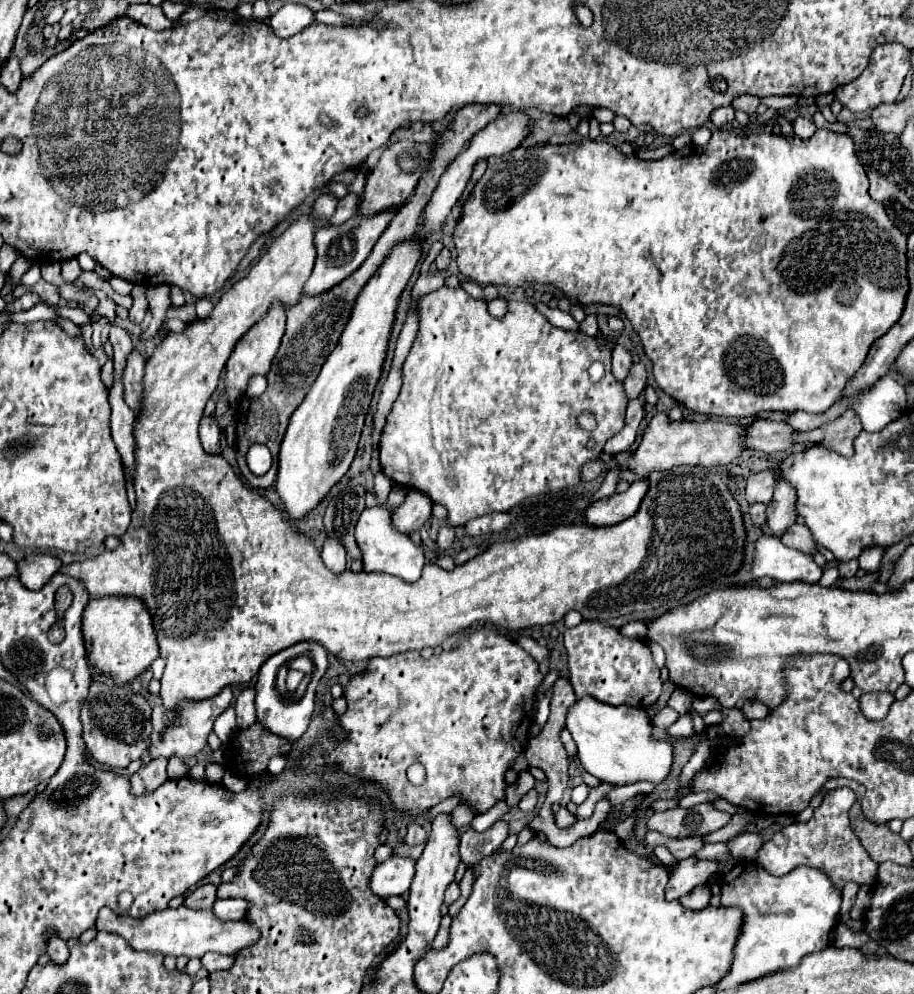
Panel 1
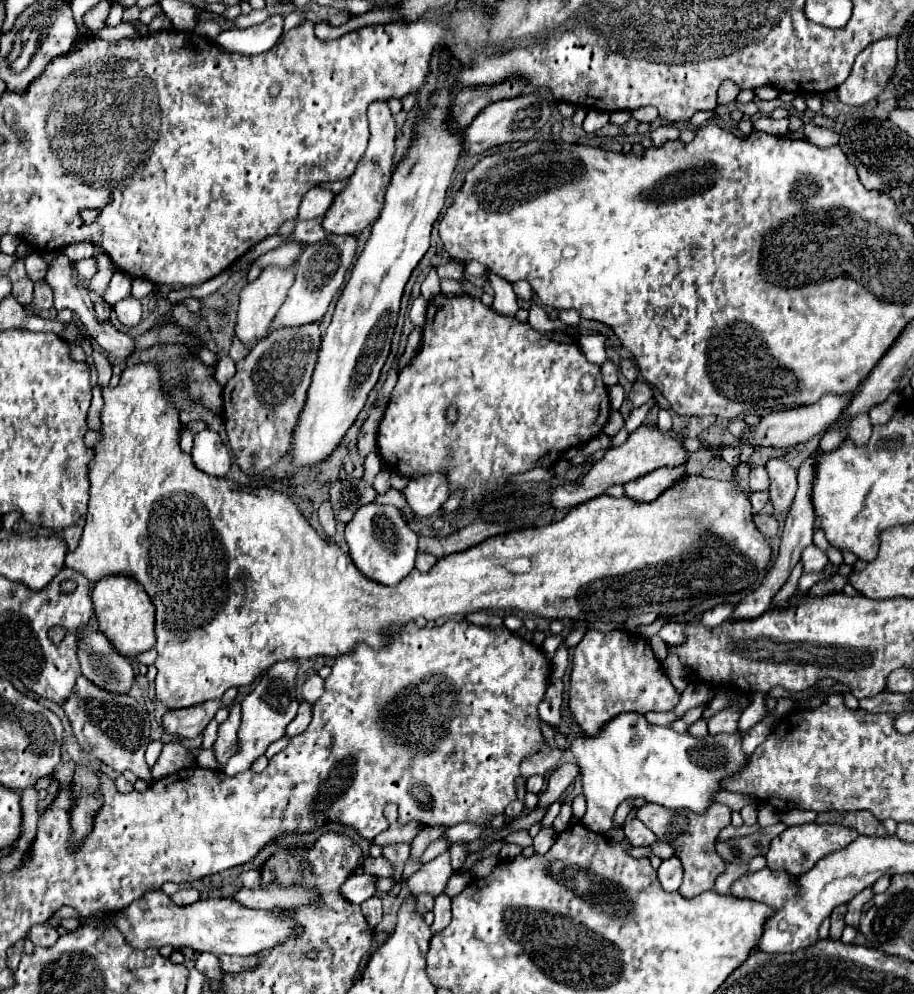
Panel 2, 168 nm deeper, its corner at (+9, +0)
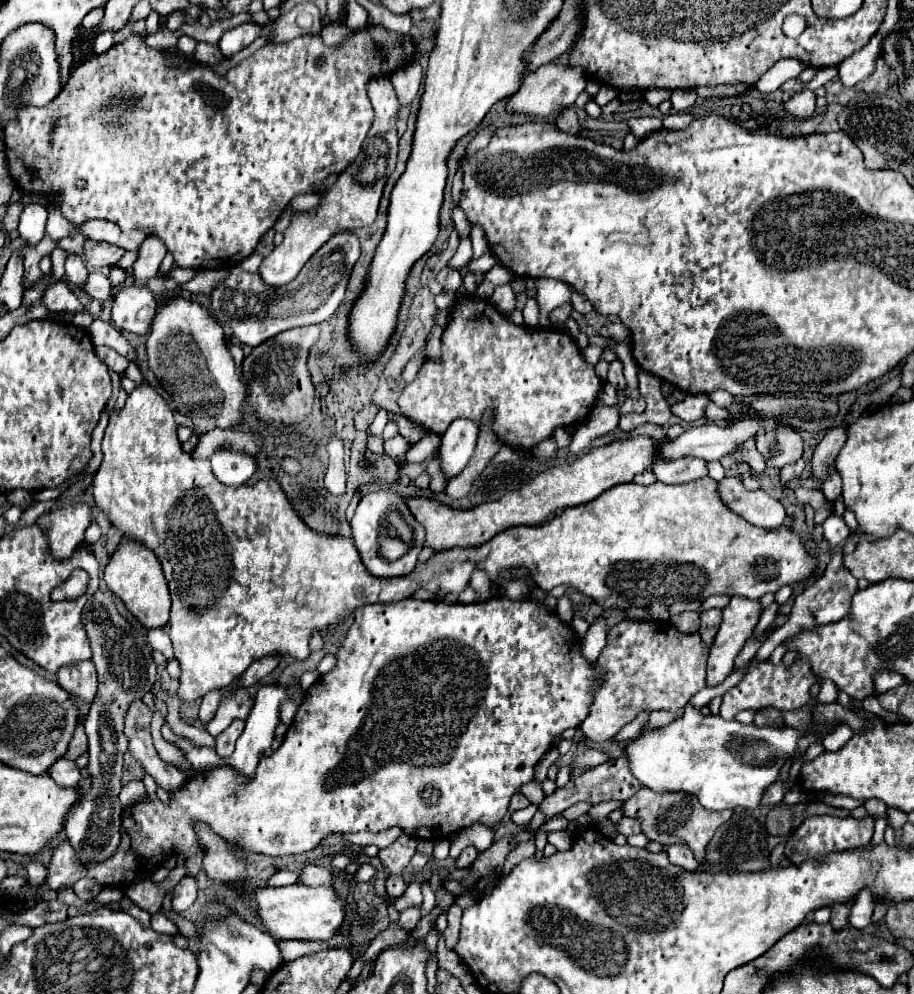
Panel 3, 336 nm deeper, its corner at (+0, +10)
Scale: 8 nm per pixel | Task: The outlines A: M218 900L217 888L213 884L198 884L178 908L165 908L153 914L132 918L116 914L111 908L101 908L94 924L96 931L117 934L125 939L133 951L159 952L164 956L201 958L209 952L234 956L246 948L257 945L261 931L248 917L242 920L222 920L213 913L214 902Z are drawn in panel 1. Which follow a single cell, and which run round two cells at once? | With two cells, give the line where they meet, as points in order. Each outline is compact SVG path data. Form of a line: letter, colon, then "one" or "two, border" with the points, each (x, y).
A: two, border (183, 905), (192, 908), (211, 909)

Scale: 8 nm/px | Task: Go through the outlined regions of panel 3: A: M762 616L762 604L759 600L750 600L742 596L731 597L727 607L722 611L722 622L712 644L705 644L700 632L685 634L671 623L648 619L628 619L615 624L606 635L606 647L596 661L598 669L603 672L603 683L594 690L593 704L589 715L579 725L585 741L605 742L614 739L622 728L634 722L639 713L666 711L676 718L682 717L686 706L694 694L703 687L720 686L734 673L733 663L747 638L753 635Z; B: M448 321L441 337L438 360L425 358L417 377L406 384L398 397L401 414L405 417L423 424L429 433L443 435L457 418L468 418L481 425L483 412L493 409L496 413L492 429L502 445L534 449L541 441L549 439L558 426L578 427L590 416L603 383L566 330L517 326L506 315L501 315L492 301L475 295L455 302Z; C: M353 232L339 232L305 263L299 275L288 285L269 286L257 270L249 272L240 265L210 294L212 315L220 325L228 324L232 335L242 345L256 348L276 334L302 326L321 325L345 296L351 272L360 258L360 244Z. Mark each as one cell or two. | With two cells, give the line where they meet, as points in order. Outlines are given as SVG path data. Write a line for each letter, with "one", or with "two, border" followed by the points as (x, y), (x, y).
A: two, border (712, 644), (707, 654), (705, 685)
B: one
C: one

